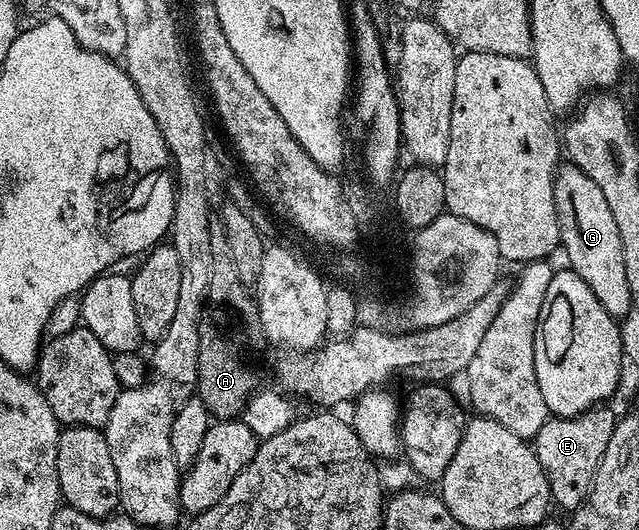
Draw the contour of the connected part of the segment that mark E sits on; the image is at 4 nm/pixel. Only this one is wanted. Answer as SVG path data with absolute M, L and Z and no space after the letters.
M600 405L579 415L548 417L534 437L535 456L541 461L541 469L545 469L554 506L564 507L564 512L576 511L591 491L601 457L605 457L605 445L609 445L609 437L613 437L615 428L617 415L609 408Z

